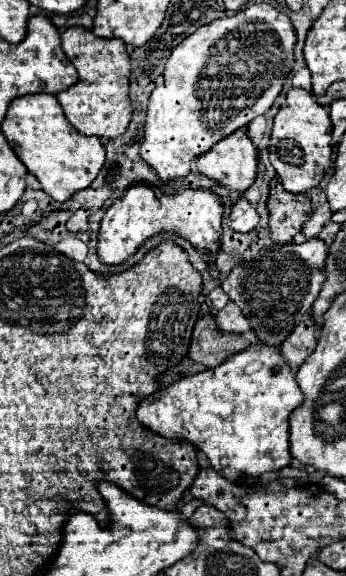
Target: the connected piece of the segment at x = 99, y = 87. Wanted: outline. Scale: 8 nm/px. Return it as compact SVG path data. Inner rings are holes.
M69 27L61 33L63 51L79 73L79 81L69 89L57 93L65 117L83 135L95 135L101 139L113 139L125 133L131 121L129 103L129 55L119 38L105 39L82 27Z

